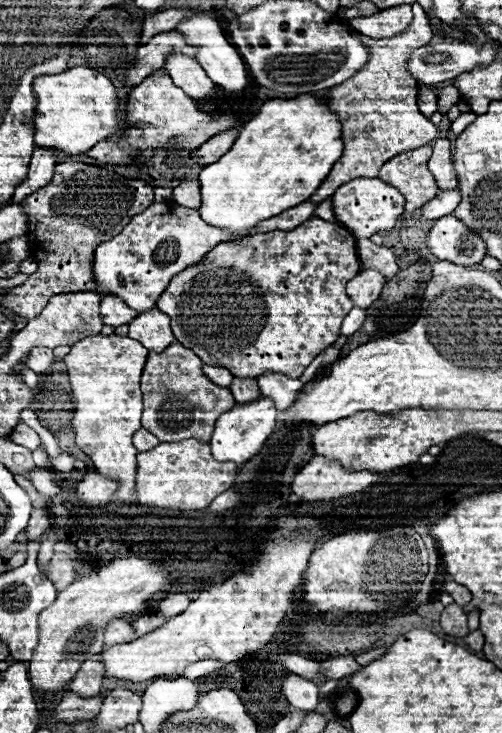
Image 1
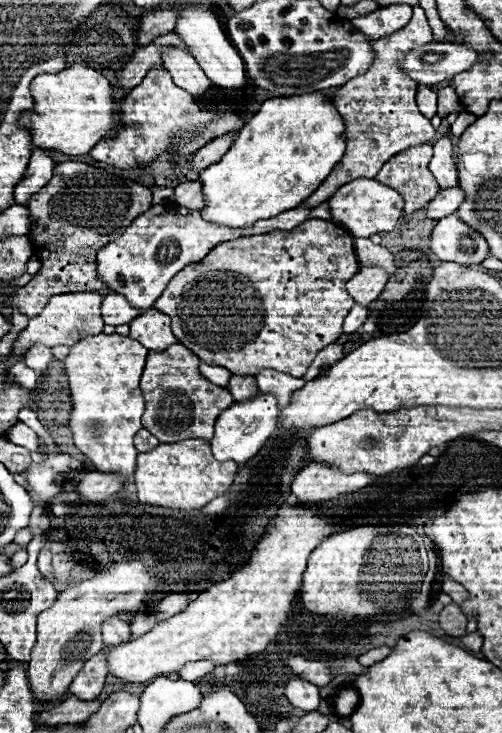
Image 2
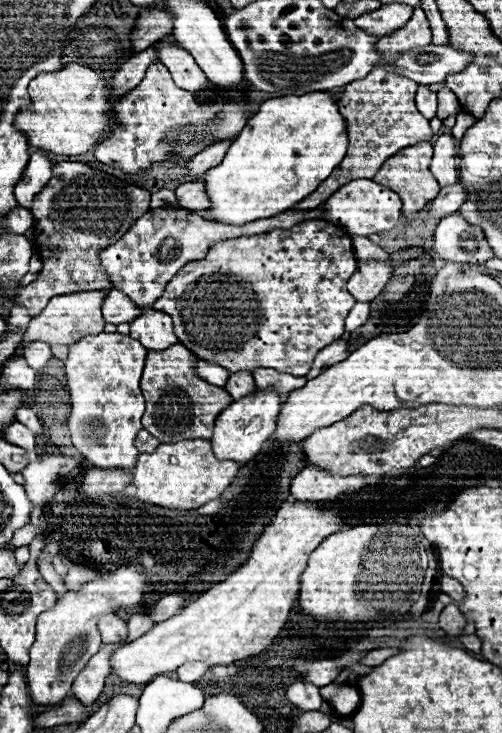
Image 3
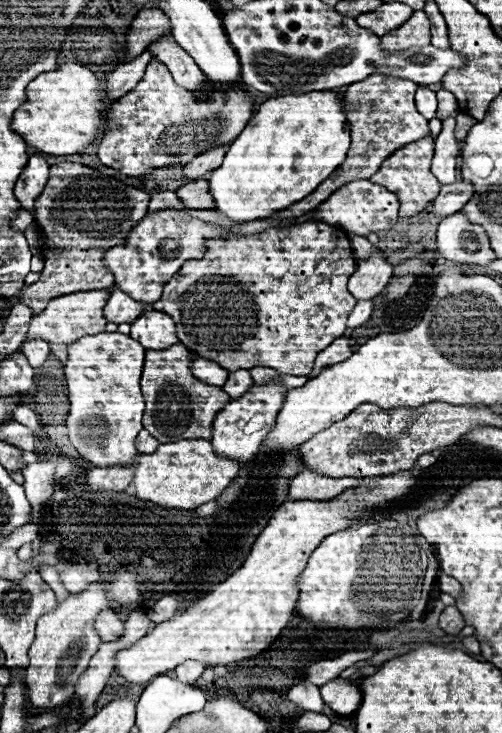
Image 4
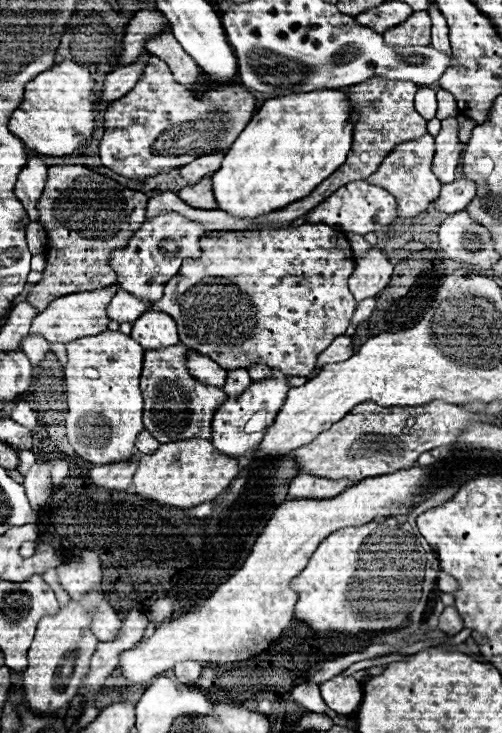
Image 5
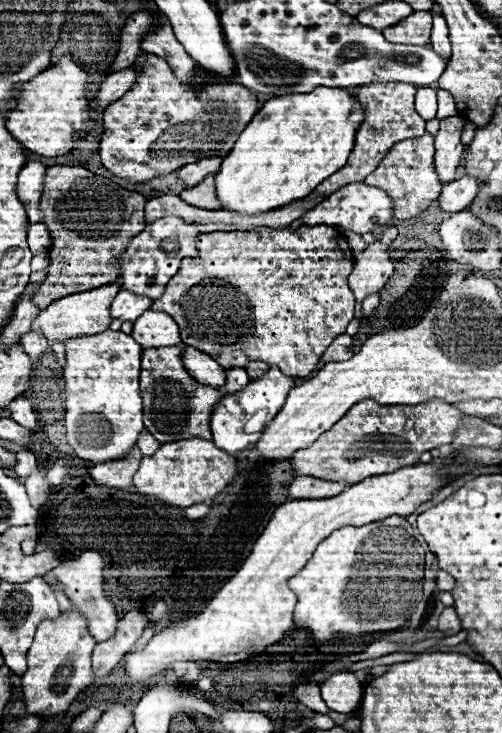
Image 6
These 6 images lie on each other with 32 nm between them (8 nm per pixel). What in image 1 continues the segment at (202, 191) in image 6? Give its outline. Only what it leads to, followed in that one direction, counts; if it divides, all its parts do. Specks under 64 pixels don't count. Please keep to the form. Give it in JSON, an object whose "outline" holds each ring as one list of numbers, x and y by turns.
{"outline":[[184,180,182,184,178,184,172,190,172,198,178,206,184,208,194,208,198,210,202,206,202,198,200,198,200,182,198,180]]}

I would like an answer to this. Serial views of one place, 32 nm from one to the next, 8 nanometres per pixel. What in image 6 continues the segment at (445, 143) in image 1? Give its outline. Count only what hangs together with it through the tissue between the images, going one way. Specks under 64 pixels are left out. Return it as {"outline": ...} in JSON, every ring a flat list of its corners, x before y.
{"outline":[[450,116,440,122,440,130,436,134,436,156,434,168,442,182,452,182,454,172,464,156,464,144,460,140,464,130,464,122,460,116]]}

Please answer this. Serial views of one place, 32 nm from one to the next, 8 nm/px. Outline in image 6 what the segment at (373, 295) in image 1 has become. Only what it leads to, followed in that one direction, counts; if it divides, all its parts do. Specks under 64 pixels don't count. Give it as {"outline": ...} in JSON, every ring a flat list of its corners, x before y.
{"outline":[[388,226,384,228,384,232,380,232,380,238,376,238,376,242,368,244,364,252,354,256,354,270,348,276,348,282,356,296,356,302,362,302,368,294,380,292,388,282,394,270,388,248,396,236,398,230,394,226]]}

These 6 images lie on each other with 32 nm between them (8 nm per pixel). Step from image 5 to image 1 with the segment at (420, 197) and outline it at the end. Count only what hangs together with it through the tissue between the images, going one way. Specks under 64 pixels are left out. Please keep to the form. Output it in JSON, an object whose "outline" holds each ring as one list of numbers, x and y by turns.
{"outline":[[420,146,416,150,408,150,388,160,378,178,398,188,406,198,406,212,414,212,426,202,430,202,438,194,436,180,428,170,428,158,432,156,432,146]]}

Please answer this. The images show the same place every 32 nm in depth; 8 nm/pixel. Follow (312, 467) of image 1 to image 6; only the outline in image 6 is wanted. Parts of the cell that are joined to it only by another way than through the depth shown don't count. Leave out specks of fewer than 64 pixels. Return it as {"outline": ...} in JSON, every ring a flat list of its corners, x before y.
{"outline":[[298,476,288,488,288,498,330,498,344,490,344,482,326,482,312,476]]}

